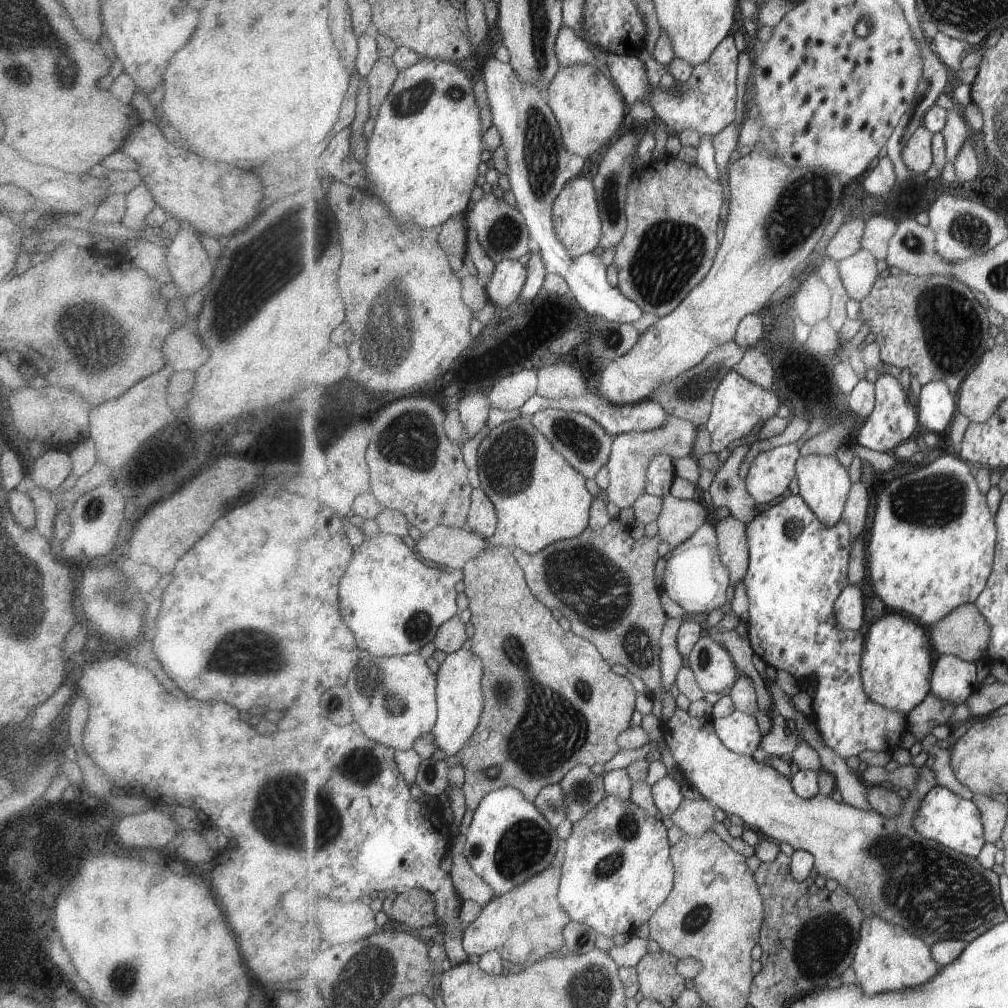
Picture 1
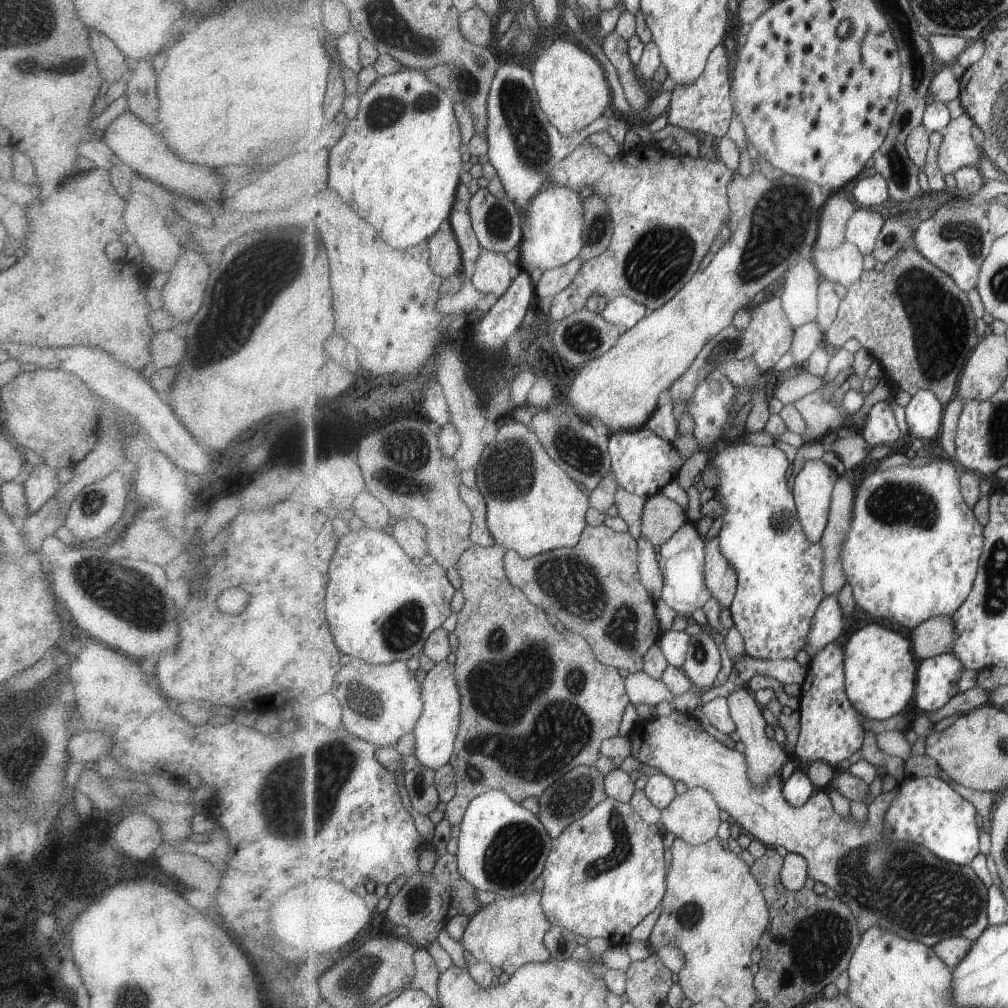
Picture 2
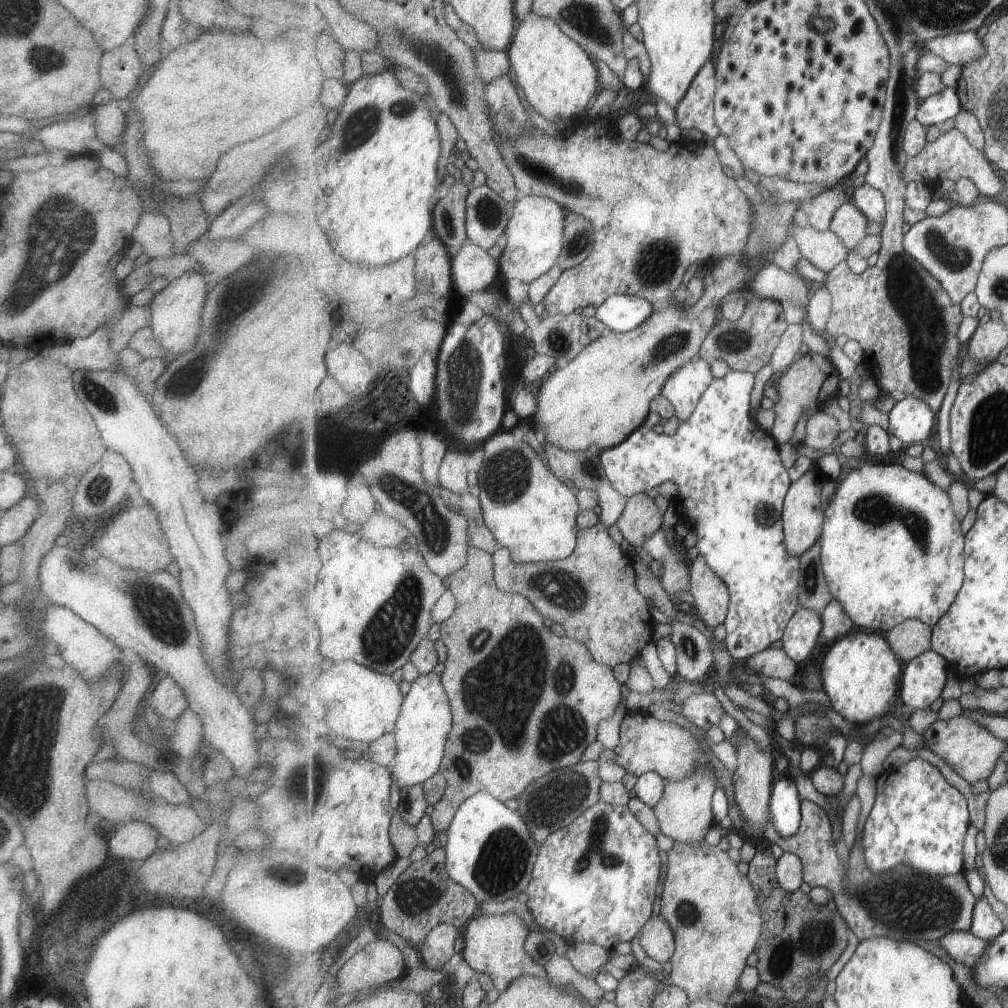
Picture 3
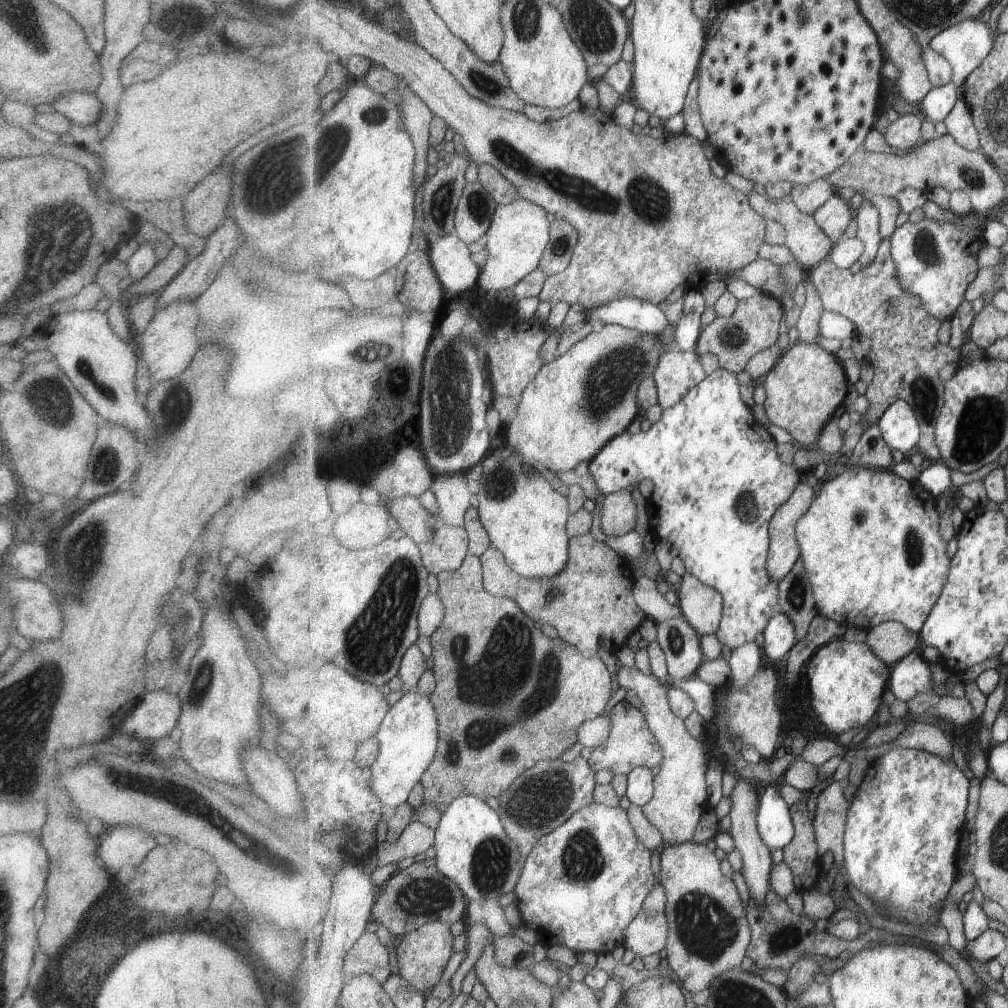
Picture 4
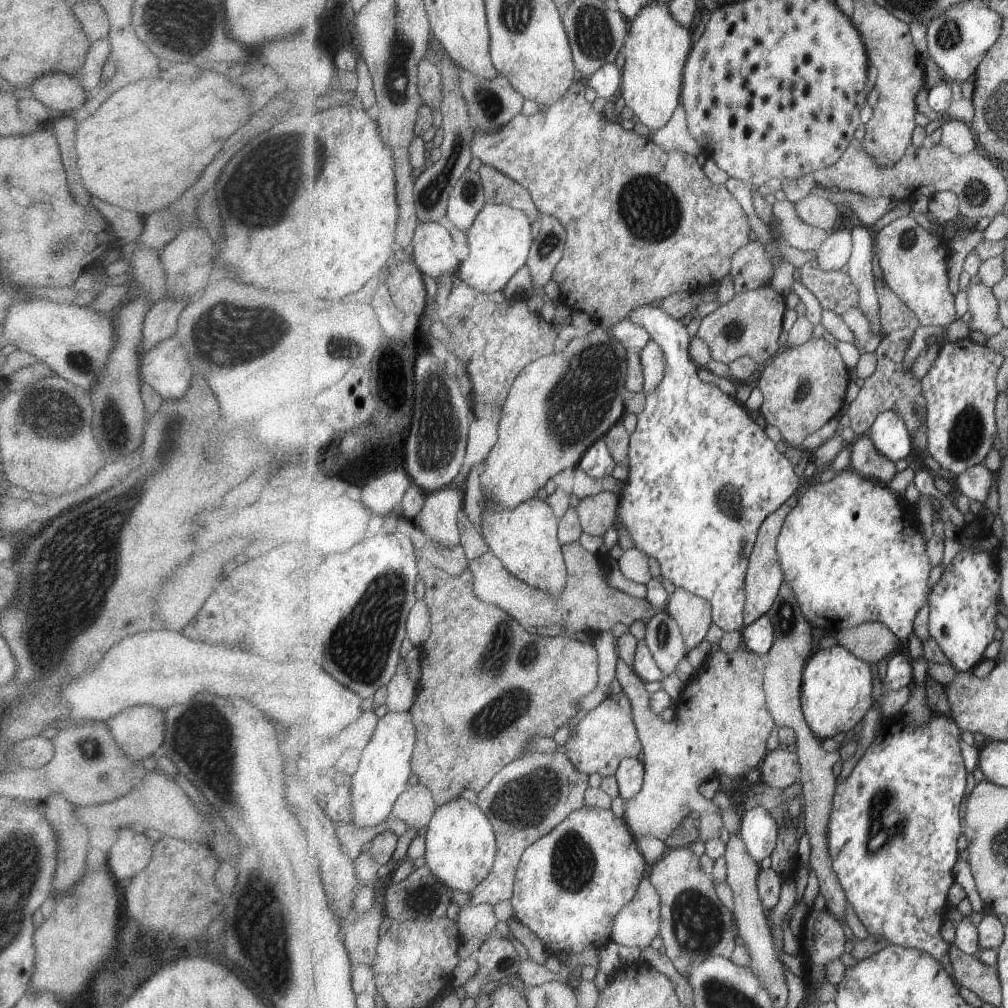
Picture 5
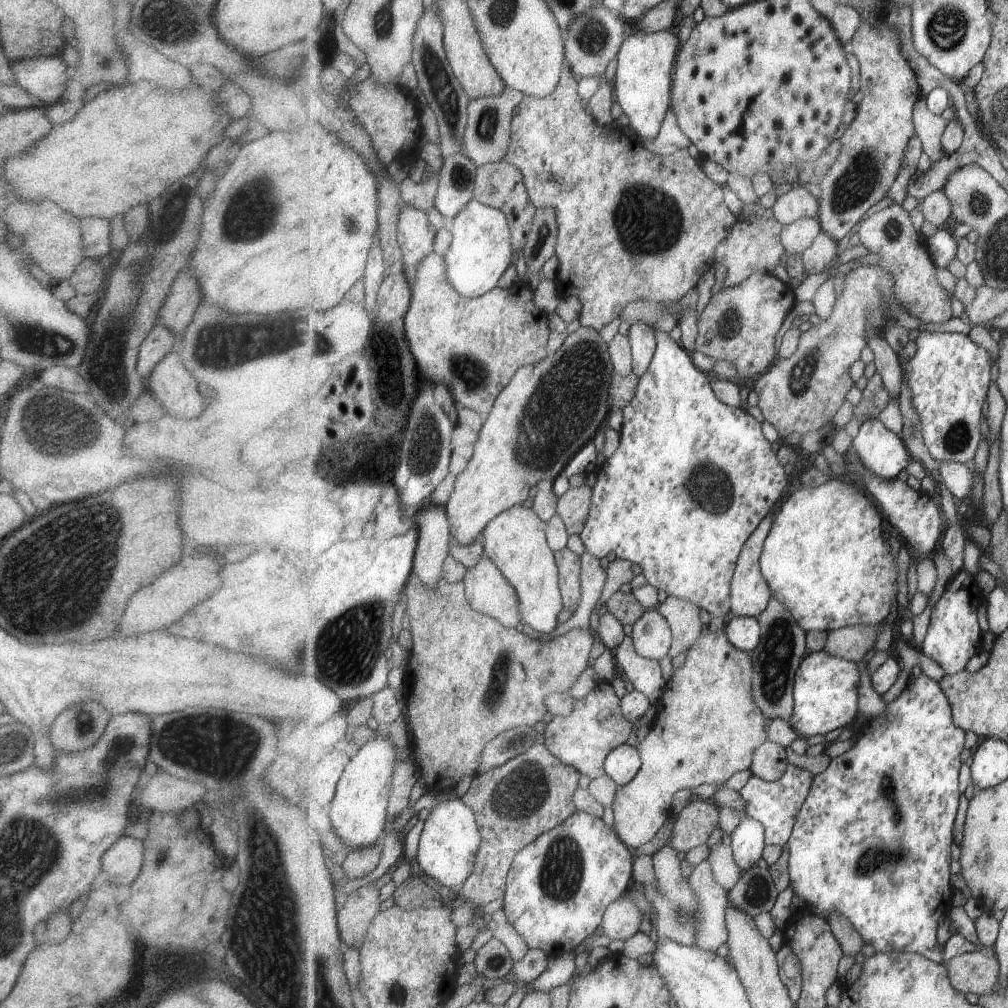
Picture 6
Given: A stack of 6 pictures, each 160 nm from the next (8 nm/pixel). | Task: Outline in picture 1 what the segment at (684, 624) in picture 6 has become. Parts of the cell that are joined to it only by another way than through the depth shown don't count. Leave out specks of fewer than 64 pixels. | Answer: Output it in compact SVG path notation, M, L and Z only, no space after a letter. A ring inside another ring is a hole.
M729 515L716 524L718 551L729 567L732 586L743 581L750 568L750 542L748 524Z

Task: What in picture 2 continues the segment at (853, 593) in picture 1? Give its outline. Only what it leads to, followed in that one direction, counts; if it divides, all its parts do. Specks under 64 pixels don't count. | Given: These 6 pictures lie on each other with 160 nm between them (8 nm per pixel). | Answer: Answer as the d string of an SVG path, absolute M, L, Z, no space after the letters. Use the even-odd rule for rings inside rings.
M832 594L824 598L822 605L813 617L812 633L808 638L805 652L813 658L817 651L823 650L830 642L835 642L848 623L845 622L843 607L839 595Z

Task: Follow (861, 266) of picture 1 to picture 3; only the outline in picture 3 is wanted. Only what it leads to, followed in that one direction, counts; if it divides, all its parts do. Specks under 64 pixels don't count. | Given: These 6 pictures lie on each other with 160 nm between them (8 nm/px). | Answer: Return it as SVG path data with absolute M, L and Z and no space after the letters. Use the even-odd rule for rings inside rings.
M794 223L793 236L799 243L802 256L827 274L841 261L847 260L851 252L831 230L820 231L809 224L802 228Z

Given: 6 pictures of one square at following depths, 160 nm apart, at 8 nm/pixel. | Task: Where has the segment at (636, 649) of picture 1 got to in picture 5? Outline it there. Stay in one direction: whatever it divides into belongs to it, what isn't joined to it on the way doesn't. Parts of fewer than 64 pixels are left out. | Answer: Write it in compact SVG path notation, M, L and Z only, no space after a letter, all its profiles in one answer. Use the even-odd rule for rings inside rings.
M579 541L561 546L567 566L567 584L560 595L539 590L517 578L491 550L470 561L475 594L482 601L500 606L528 629L550 624L563 625L565 632L562 635L573 640L581 633L591 637L600 635L610 631L619 622L631 626L633 622L640 620L647 624L648 620L659 612L647 598L630 596L609 582L606 557L587 550Z

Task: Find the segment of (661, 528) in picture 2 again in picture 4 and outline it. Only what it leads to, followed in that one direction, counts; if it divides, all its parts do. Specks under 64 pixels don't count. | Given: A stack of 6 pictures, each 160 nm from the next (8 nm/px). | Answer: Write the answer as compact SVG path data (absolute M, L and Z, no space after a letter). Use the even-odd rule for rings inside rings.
M623 489L604 498L602 527L604 533L623 536L637 526L637 502L631 489Z

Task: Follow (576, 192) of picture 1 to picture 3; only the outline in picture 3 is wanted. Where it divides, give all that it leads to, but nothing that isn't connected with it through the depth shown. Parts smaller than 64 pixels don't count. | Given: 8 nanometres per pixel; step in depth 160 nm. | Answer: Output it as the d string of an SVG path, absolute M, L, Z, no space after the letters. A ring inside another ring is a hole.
M539 195L521 196L512 206L508 224L509 246L501 258L501 272L507 280L519 278L523 282L536 281L558 264L558 258L566 245L565 210L559 202Z

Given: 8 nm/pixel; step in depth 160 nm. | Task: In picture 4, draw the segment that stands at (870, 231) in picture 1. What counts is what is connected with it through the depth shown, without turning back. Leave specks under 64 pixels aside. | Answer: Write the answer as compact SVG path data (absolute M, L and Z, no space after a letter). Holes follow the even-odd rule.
M833 195L813 215L819 226L835 242L841 242L842 236L847 232L851 220L855 217L855 210L851 208L845 198Z

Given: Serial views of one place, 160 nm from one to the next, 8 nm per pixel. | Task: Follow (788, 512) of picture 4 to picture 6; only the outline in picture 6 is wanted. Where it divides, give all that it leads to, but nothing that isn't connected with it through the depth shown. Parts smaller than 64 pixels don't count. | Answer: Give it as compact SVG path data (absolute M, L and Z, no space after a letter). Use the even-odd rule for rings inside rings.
M779 508L773 509L757 527L752 537L744 544L744 549L741 551L740 559L738 560L738 565L736 566L734 577L732 578L731 617L758 617L769 606L773 598L772 590L761 570L760 558L764 551L765 541L776 520L778 510Z

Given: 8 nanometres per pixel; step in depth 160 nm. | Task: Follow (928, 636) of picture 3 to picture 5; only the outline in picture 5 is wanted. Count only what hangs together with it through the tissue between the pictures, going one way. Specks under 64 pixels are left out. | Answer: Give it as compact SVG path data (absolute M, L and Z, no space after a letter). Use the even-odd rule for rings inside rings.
M867 621L858 627L841 629L833 636L839 645L853 651L868 663L879 662L897 648L899 637L886 624Z

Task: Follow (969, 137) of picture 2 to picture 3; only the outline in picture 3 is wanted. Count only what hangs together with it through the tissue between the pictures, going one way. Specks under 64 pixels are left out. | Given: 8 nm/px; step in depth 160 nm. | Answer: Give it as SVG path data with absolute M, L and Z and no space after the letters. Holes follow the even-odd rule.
M953 127L935 142L928 143L921 154L910 157L907 166L904 168L903 176L908 184L915 180L927 183L933 180L938 185L945 179L957 182L963 177L970 178L979 187L983 199L991 198L995 200L997 194L1005 188L1004 181L998 171L996 166L993 166L992 162L986 157L984 151L974 147L962 130Z

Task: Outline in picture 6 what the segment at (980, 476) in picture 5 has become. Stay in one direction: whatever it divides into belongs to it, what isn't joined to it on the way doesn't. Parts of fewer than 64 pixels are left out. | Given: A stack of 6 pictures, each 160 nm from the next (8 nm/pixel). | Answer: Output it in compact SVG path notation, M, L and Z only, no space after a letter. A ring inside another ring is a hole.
M937 461L940 476L954 498L965 500L972 496L974 471L971 464Z

